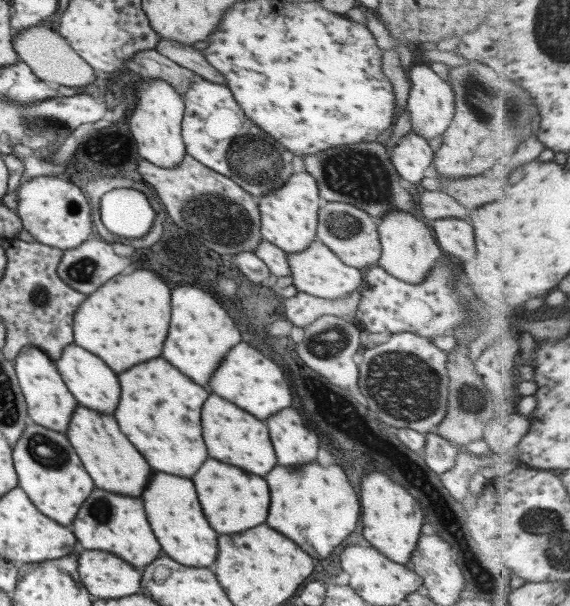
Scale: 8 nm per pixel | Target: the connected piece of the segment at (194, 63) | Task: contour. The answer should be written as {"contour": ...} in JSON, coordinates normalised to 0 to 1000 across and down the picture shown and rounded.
{"contour":[[[281,63],[274,71],[270,84],[305,101],[311,107],[337,117],[356,132],[381,135],[395,142],[393,127],[370,111],[353,91],[353,84],[339,81],[337,76],[321,74],[312,68]]]}

